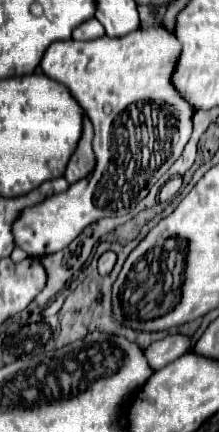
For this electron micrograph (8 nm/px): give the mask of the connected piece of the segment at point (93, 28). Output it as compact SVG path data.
M96 19L84 21L84 23L78 25L78 27L74 29L74 33L72 33L74 39L96 39L96 37L100 37L100 35L104 35L104 27L102 27Z

